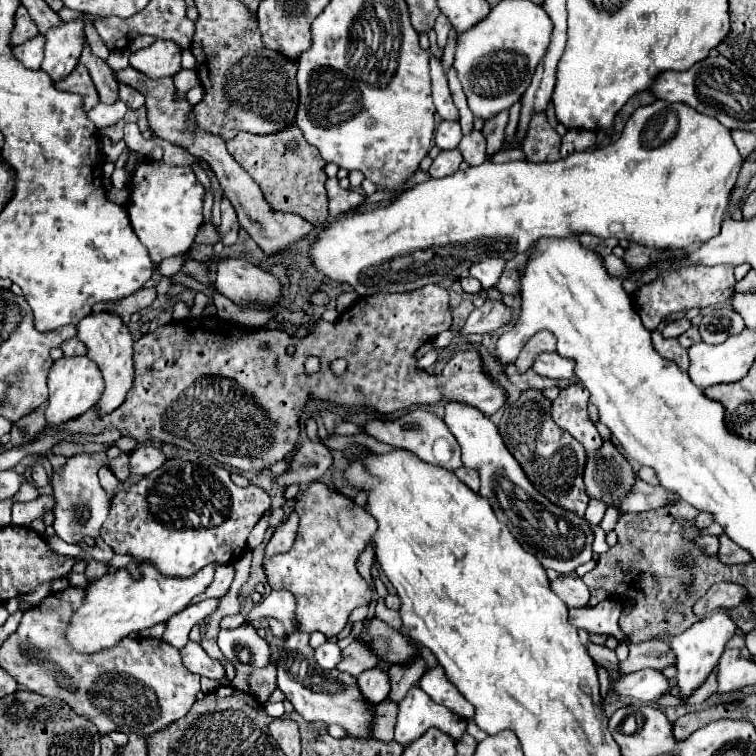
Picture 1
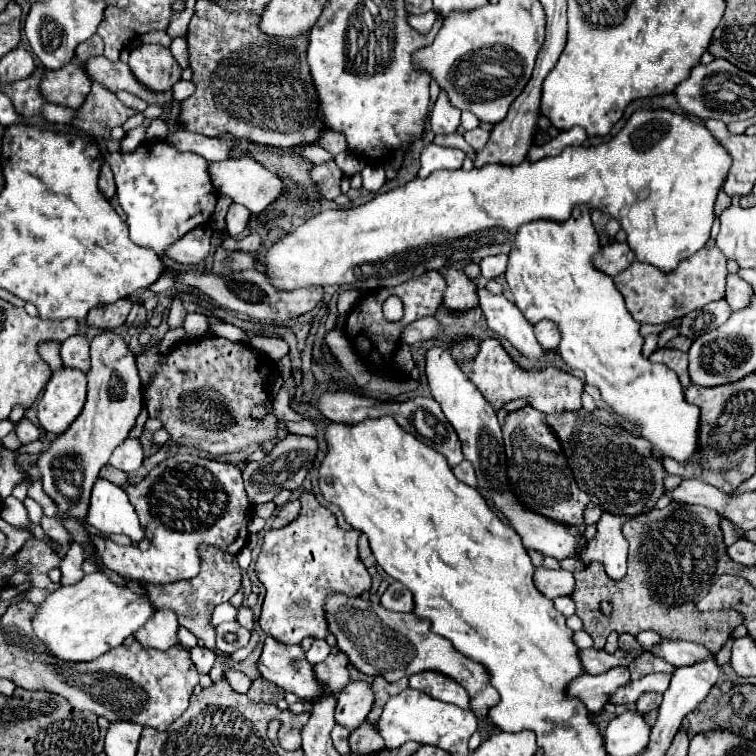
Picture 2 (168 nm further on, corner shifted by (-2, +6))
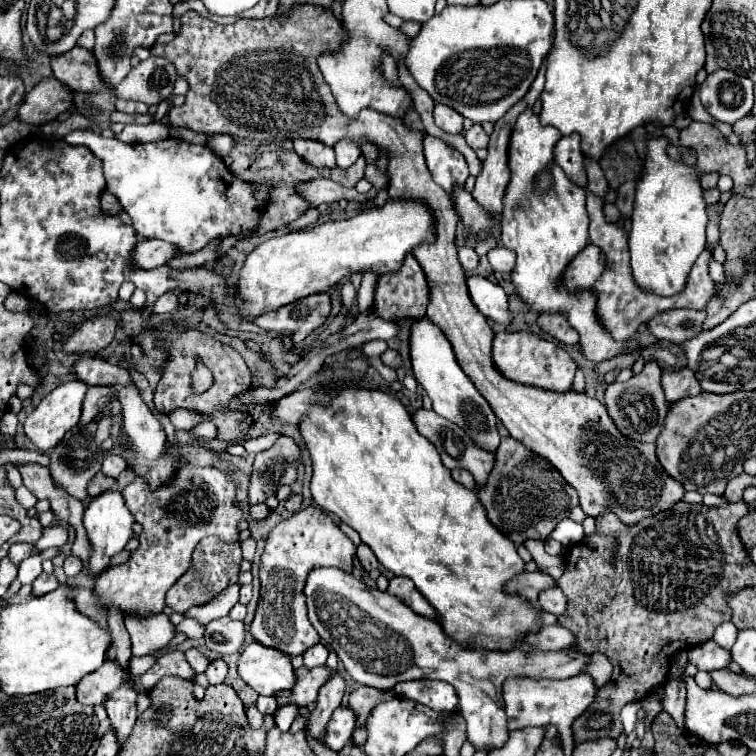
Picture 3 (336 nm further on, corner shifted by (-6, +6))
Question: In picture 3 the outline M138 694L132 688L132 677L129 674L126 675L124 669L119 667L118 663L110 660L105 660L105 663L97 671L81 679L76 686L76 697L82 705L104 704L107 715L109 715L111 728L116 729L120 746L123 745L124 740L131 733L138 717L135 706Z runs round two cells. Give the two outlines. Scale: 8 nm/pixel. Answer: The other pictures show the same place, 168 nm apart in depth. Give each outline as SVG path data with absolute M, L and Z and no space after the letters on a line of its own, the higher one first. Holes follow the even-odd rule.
M105 660L105 663L97 671L77 683L77 700L82 705L105 704L107 695L121 686L125 675L124 669L119 667L118 663Z
M127 674L121 686L109 693L105 700L104 706L107 715L109 715L108 719L110 719L111 728L116 729L120 746L123 745L124 740L131 733L138 717L135 706L138 694L132 688L132 677Z

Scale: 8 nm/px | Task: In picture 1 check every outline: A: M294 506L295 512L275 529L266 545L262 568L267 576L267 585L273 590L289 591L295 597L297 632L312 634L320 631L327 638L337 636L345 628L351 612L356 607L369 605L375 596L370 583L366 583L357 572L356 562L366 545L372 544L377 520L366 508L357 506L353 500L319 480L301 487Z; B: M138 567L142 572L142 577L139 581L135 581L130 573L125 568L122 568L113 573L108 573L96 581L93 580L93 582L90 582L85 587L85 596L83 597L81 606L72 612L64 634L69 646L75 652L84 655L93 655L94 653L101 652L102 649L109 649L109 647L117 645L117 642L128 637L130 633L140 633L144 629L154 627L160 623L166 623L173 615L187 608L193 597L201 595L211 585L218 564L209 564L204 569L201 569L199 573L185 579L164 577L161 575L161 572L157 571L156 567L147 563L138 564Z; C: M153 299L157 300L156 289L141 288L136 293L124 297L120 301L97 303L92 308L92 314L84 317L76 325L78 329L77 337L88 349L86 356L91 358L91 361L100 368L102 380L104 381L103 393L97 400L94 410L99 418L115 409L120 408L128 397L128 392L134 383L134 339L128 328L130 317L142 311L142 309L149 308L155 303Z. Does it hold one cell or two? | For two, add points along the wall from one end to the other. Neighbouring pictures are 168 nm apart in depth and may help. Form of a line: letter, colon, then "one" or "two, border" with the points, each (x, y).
A: two, border (296, 511), (299, 519), (296, 536), (292, 544), (284, 552), (279, 552), (265, 558)
B: one
C: two, border (92, 314), (96, 312), (113, 312), (127, 326)

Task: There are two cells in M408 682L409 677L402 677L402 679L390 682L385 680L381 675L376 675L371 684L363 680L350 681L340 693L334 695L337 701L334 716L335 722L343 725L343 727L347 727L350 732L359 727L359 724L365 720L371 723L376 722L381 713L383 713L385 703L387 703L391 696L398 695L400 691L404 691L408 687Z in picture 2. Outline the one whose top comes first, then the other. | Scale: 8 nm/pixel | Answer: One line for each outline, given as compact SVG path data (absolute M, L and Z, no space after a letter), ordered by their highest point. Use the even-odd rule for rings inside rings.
M376 675L371 683L371 686L375 695L375 702L371 711L368 712L366 720L371 723L376 722L381 713L383 713L383 707L391 696L398 695L400 691L404 691L408 687L409 677L402 677L397 681L390 682L385 680L381 675Z
M350 681L340 693L334 695L337 701L335 722L347 727L350 732L366 720L373 707L375 695L367 681Z

